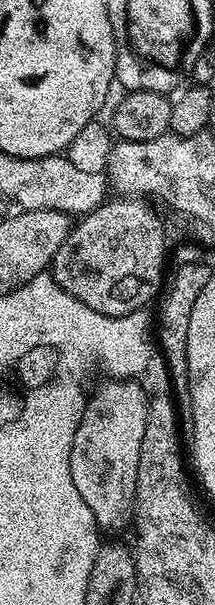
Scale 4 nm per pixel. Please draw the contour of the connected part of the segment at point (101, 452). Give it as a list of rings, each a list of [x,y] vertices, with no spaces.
[[[111,379],[88,398],[81,421],[77,425],[77,433],[73,437],[73,449],[69,453],[69,473],[73,473],[73,485],[77,485],[77,493],[89,509],[93,509],[93,517],[97,521],[100,532],[123,531],[132,526],[135,509],[135,482],[137,481],[137,465],[141,457],[141,437],[145,437],[147,424],[148,392],[143,392],[139,381]]]

